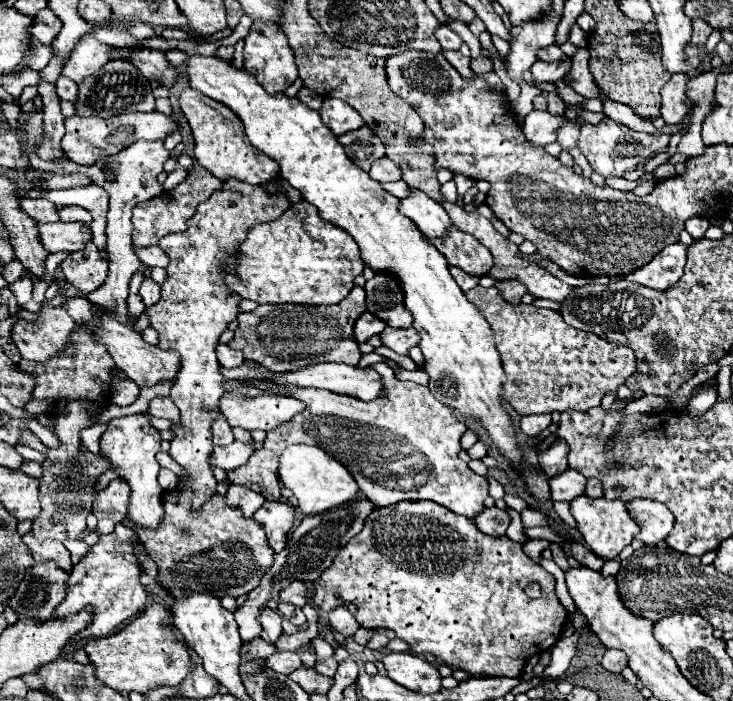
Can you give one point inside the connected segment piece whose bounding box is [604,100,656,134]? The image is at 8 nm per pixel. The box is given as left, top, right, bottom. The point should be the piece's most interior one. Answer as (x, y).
(618, 112)

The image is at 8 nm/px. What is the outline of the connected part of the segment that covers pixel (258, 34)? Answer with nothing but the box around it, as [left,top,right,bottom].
[244,22,298,94]

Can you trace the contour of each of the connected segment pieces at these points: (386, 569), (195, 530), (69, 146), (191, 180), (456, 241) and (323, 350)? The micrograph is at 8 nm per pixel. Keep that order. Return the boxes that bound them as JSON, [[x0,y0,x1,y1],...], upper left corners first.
[[312,502,568,678],[140,488,274,600],[62,110,178,166],[132,164,222,246],[428,226,492,276],[228,286,366,370]]

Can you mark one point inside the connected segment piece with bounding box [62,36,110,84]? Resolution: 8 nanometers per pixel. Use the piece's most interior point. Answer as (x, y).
(89, 54)

